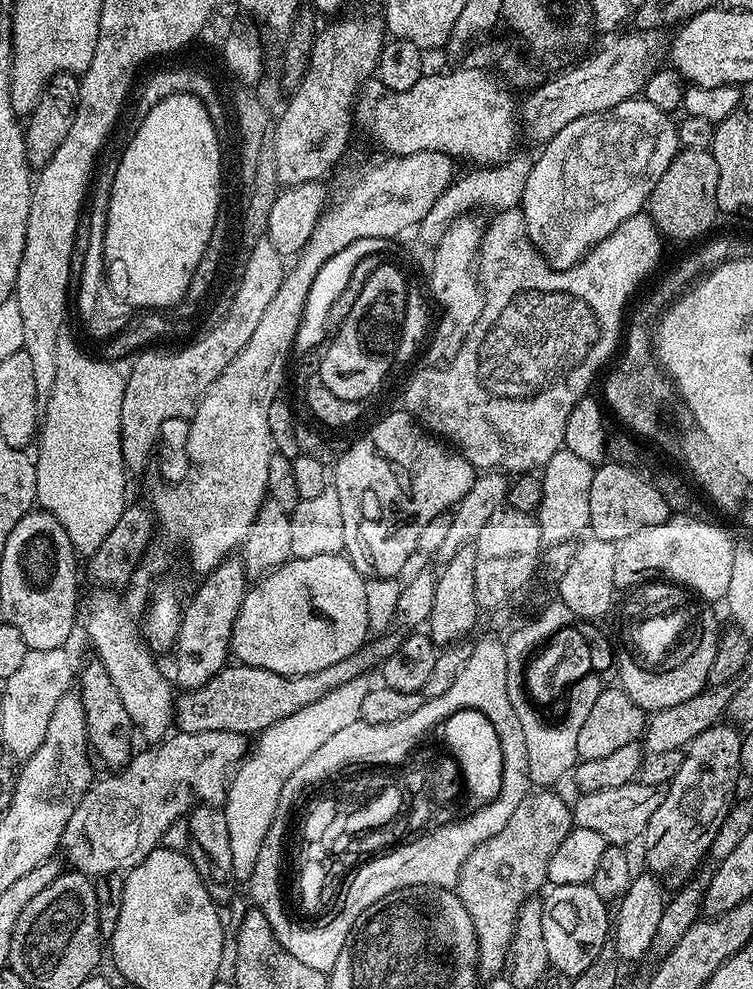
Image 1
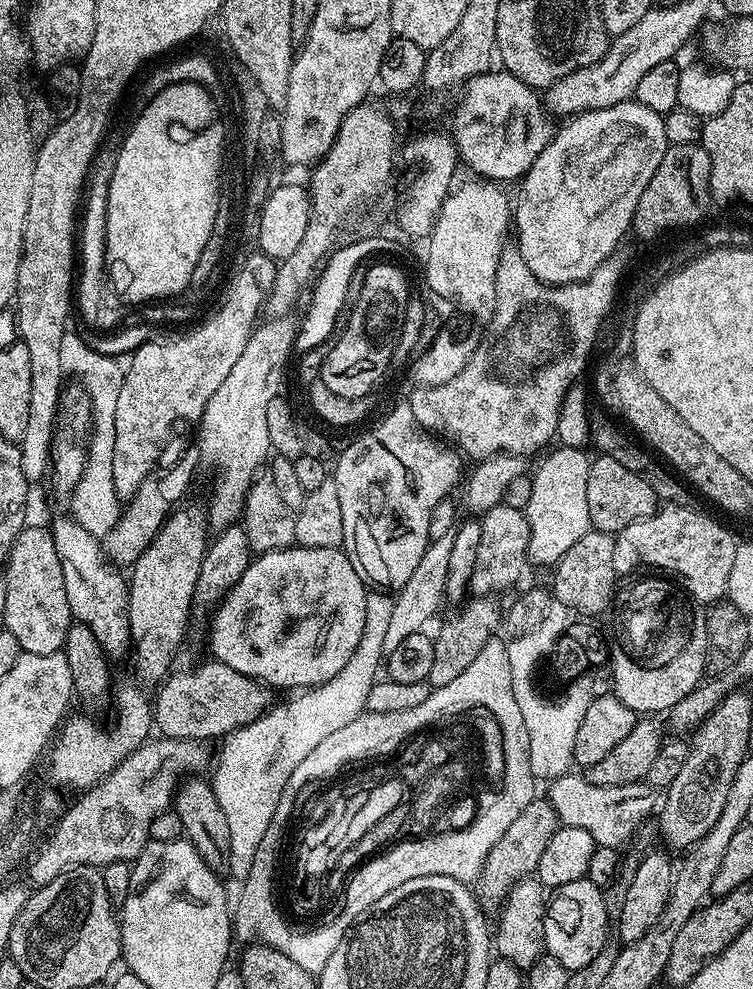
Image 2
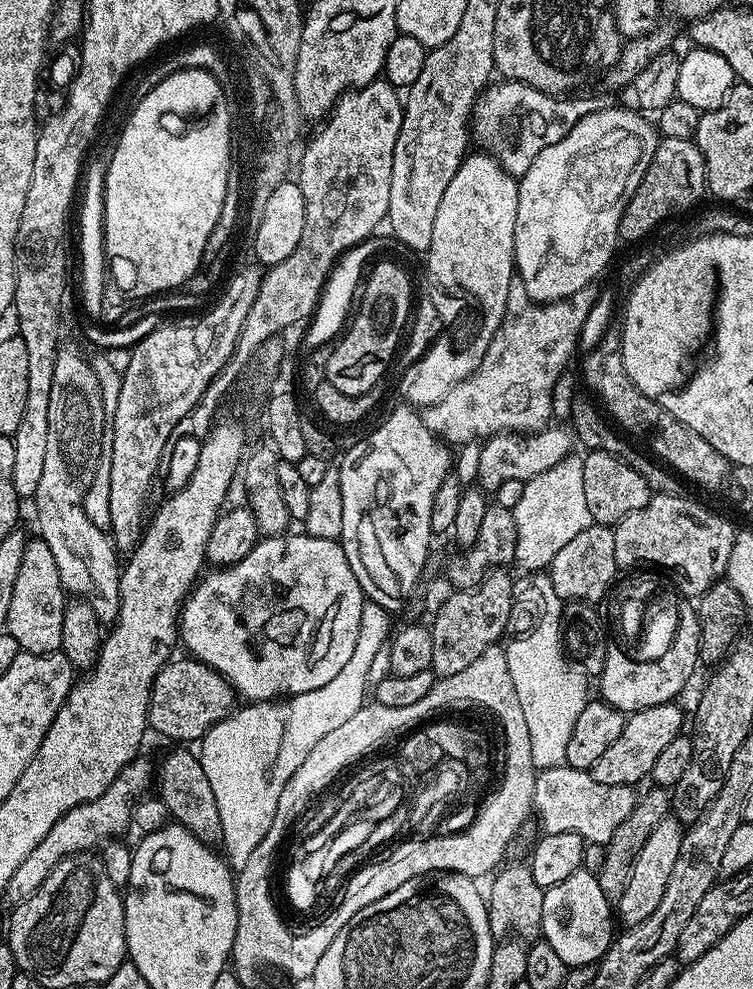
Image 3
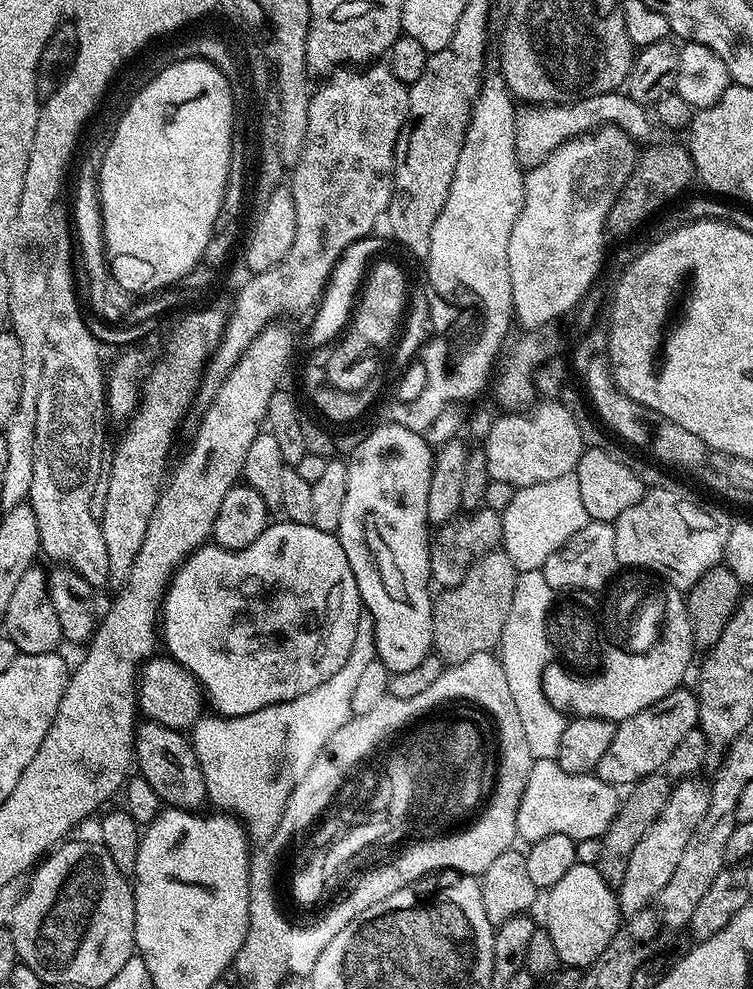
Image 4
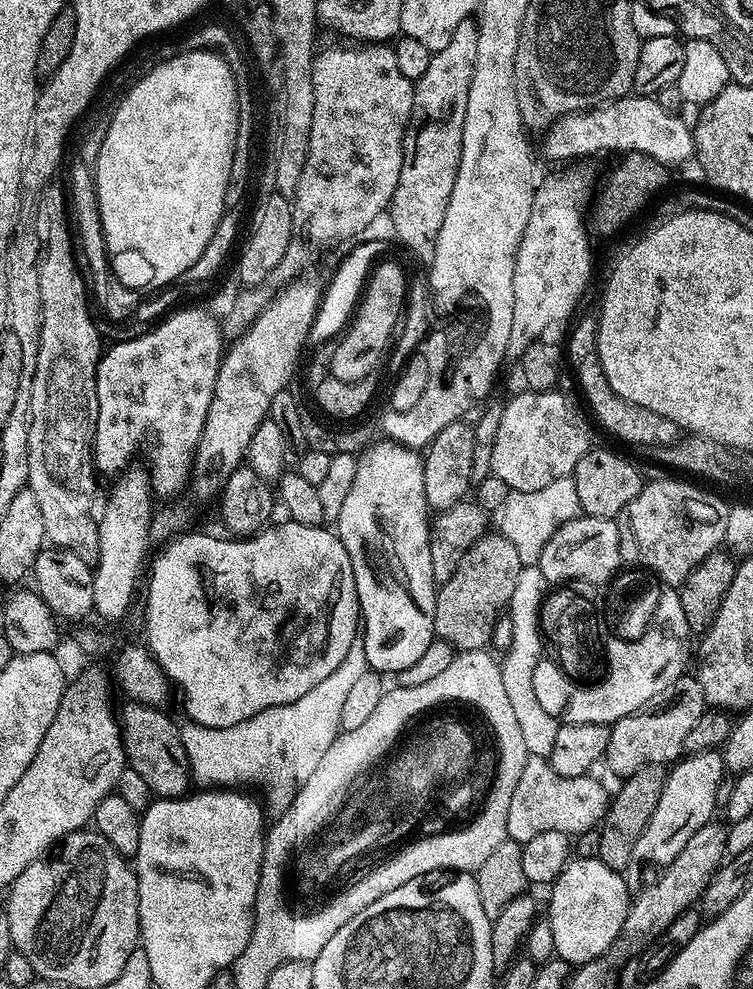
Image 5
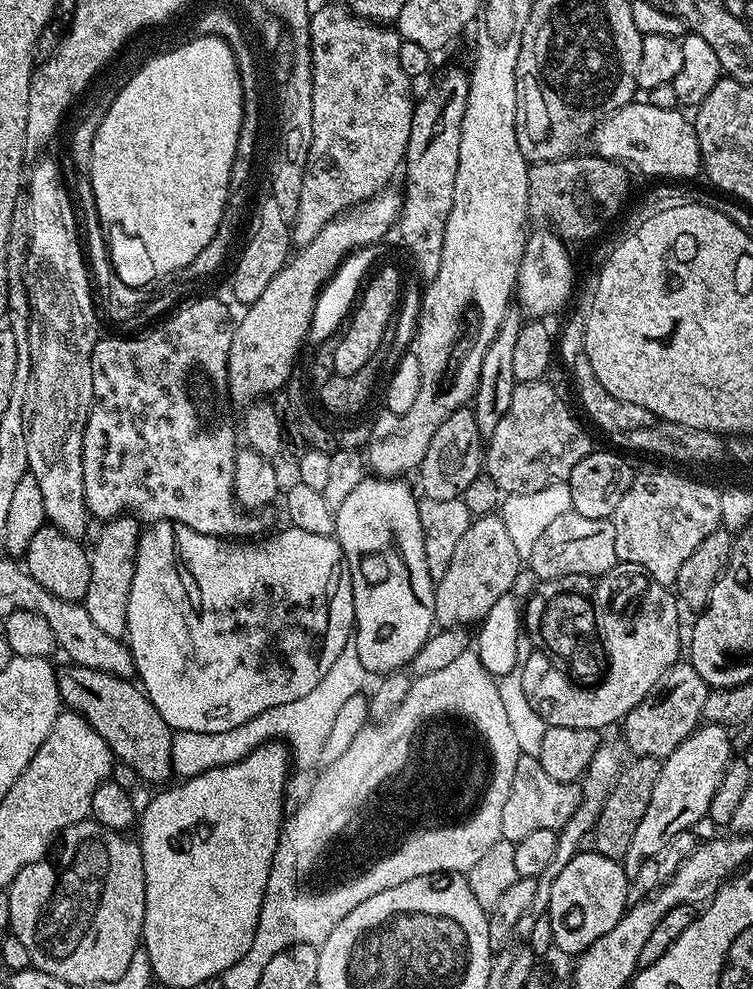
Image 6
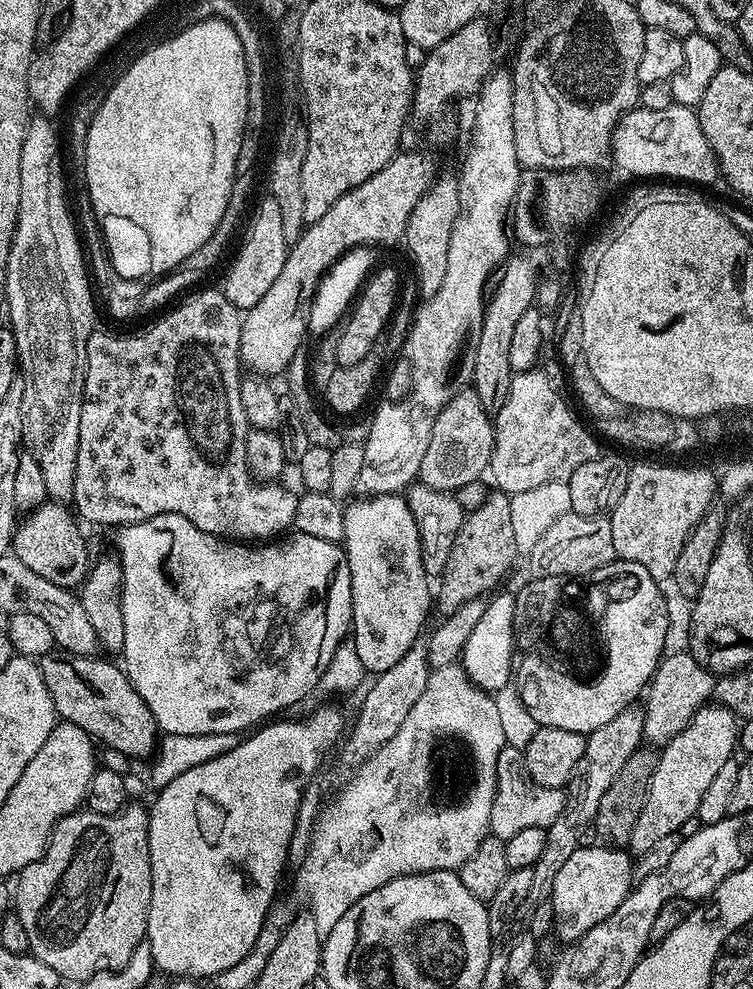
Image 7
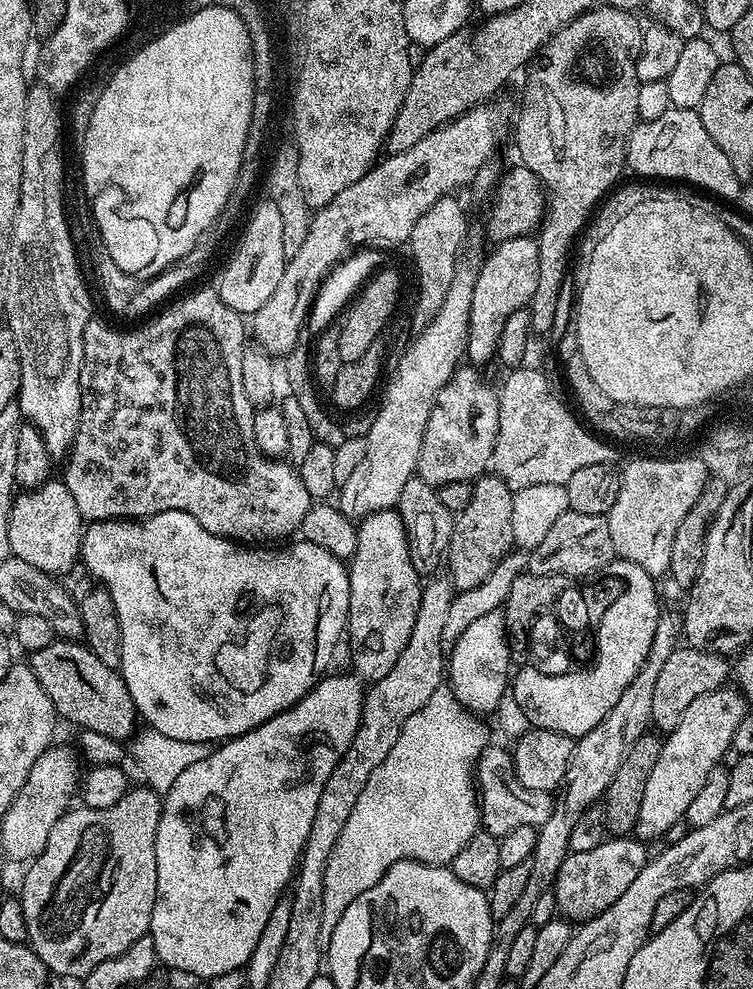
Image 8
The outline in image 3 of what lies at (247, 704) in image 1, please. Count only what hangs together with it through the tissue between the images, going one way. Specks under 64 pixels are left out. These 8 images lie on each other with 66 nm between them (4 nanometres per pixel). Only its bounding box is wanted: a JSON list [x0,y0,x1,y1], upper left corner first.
[149,658,238,742]

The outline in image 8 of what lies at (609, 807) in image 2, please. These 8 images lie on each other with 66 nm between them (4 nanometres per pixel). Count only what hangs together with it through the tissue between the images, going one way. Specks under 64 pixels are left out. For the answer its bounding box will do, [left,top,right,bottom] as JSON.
[476,746,553,837]

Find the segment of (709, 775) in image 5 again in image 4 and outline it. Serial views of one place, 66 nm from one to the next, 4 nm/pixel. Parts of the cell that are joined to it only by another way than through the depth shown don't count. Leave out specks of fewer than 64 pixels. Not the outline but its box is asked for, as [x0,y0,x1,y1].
[618,778,709,918]

